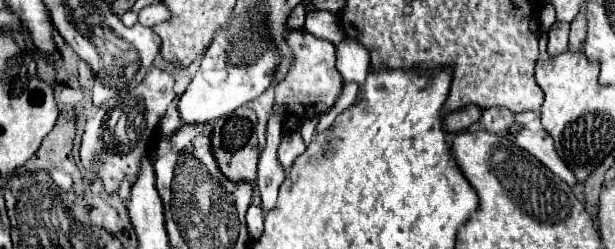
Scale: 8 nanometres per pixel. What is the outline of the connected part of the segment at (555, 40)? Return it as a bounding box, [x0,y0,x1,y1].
[547,23,569,57]

